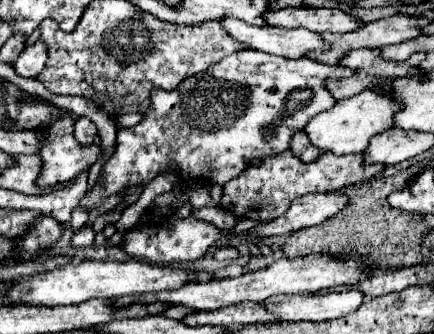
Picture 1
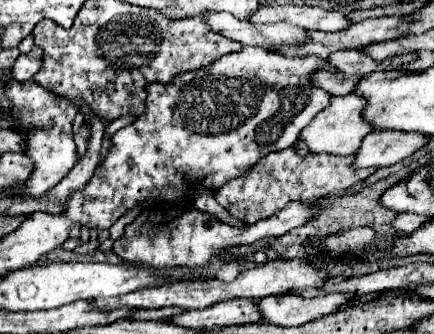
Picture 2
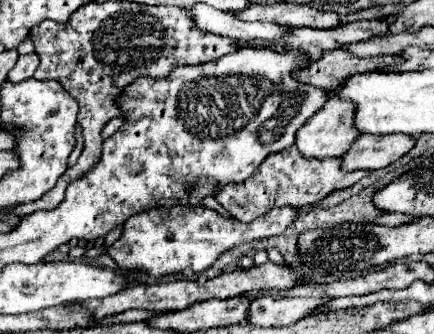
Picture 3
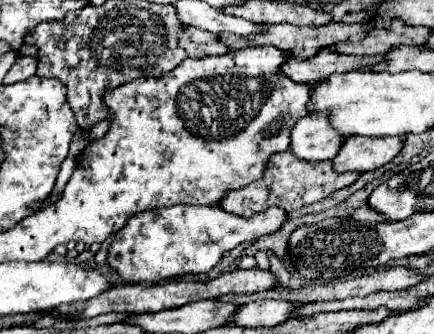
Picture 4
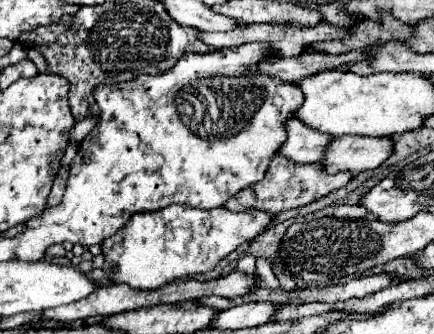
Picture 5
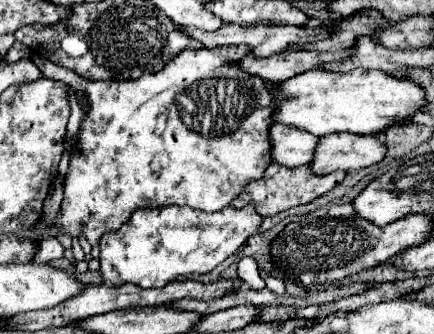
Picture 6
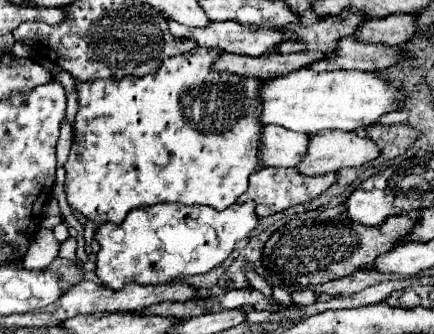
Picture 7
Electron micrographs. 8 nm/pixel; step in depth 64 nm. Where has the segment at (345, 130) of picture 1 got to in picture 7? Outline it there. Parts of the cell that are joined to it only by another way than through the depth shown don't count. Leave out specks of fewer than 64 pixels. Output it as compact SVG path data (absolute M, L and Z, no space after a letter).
M264 126L260 164L266 166L296 166L304 152L308 152L310 136L304 132L292 132L280 126Z

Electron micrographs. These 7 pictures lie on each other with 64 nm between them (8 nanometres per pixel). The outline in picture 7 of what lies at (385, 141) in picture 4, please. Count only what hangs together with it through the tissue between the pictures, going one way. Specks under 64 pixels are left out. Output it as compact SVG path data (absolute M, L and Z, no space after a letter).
M328 130L310 136L310 148L298 164L300 174L322 176L342 168L356 168L380 156L380 148L358 132Z

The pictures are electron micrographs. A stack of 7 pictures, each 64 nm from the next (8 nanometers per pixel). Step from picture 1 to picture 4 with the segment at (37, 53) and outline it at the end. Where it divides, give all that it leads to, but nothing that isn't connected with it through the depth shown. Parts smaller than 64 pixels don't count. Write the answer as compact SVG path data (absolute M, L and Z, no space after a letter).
M18 56L16 64L4 76L4 84L14 84L14 82L22 82L30 78L36 72L36 64L38 60L34 56Z

